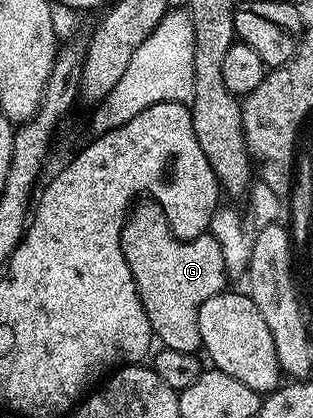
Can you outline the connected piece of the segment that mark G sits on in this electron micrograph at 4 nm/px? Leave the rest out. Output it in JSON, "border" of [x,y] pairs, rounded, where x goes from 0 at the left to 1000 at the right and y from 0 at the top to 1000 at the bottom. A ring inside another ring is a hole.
{"border":[[[454,474],[419,495],[409,524],[390,541],[390,605],[409,627],[409,646],[422,646],[447,722],[473,751],[479,789],[502,821],[521,833],[629,844],[645,833],[633,778],[639,732],[652,732],[665,713],[700,708],[725,687],[728,653],[716,636],[716,598],[703,598],[703,579],[690,579],[690,569],[668,560],[617,569],[559,565],[505,481]]]}

